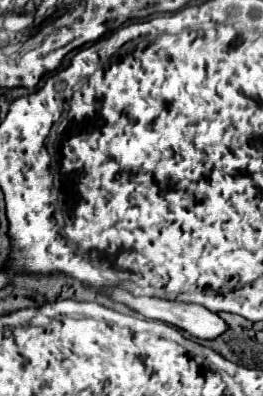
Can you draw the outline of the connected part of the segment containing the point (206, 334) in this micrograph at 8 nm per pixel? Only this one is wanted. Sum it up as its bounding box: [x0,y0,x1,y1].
[109,288,227,340]

